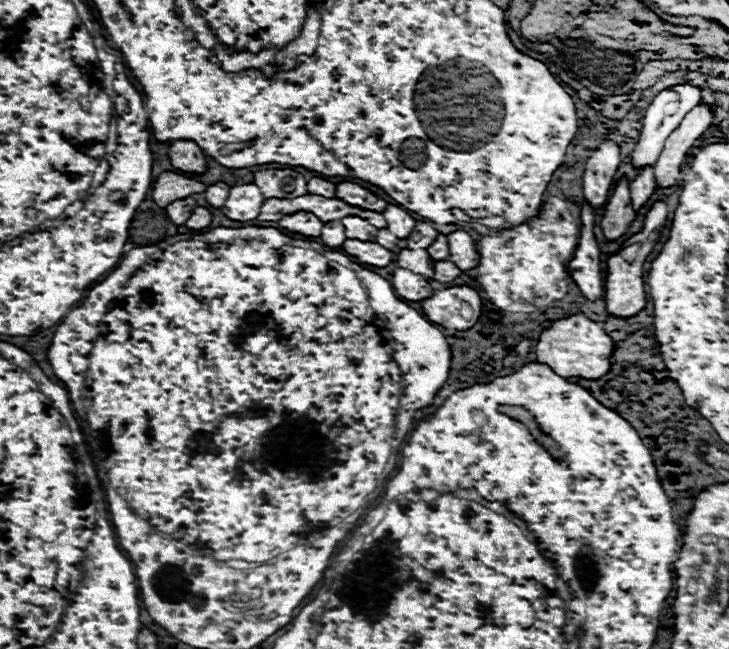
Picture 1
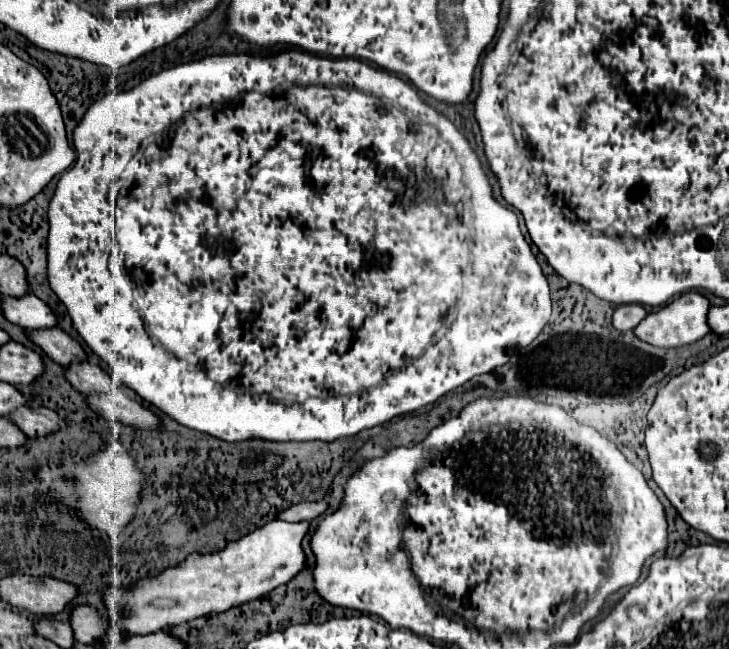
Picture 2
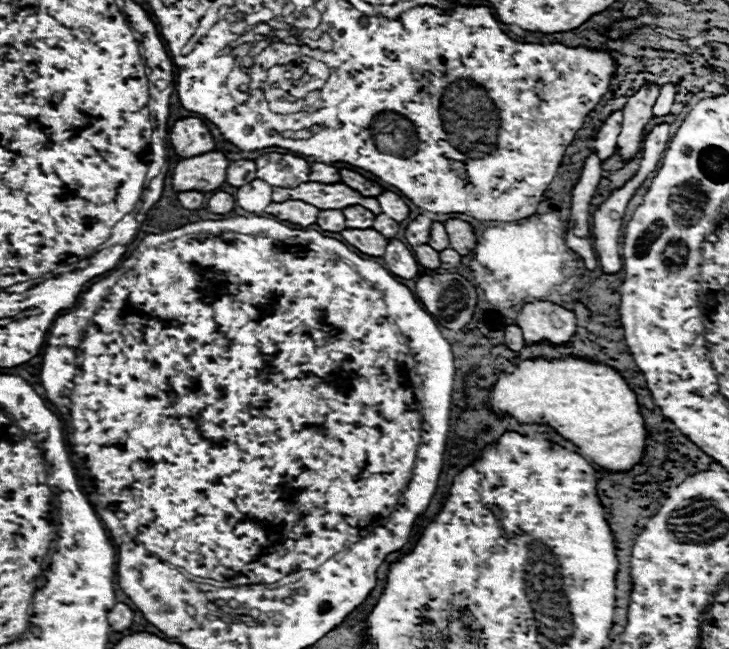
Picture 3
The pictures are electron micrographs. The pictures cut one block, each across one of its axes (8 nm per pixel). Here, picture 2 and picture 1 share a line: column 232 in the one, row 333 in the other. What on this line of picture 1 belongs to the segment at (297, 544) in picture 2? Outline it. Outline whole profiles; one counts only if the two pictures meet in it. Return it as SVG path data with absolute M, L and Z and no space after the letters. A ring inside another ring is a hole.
M576 314L576 316L556 320L550 328L546 328L540 334L540 340L536 344L536 360L550 366L562 378L580 376L588 380L598 380L610 370L608 358L612 354L612 348L614 348L614 342L600 326L600 322L594 322L582 314Z

